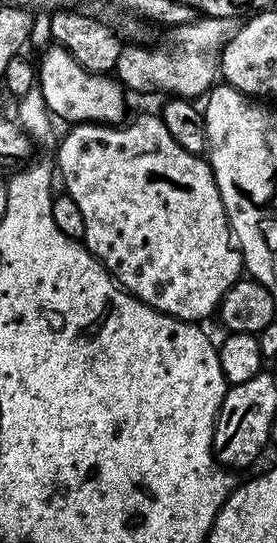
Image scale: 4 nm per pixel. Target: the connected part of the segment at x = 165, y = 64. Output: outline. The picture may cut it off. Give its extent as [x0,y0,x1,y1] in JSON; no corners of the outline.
[115,16,237,99]

